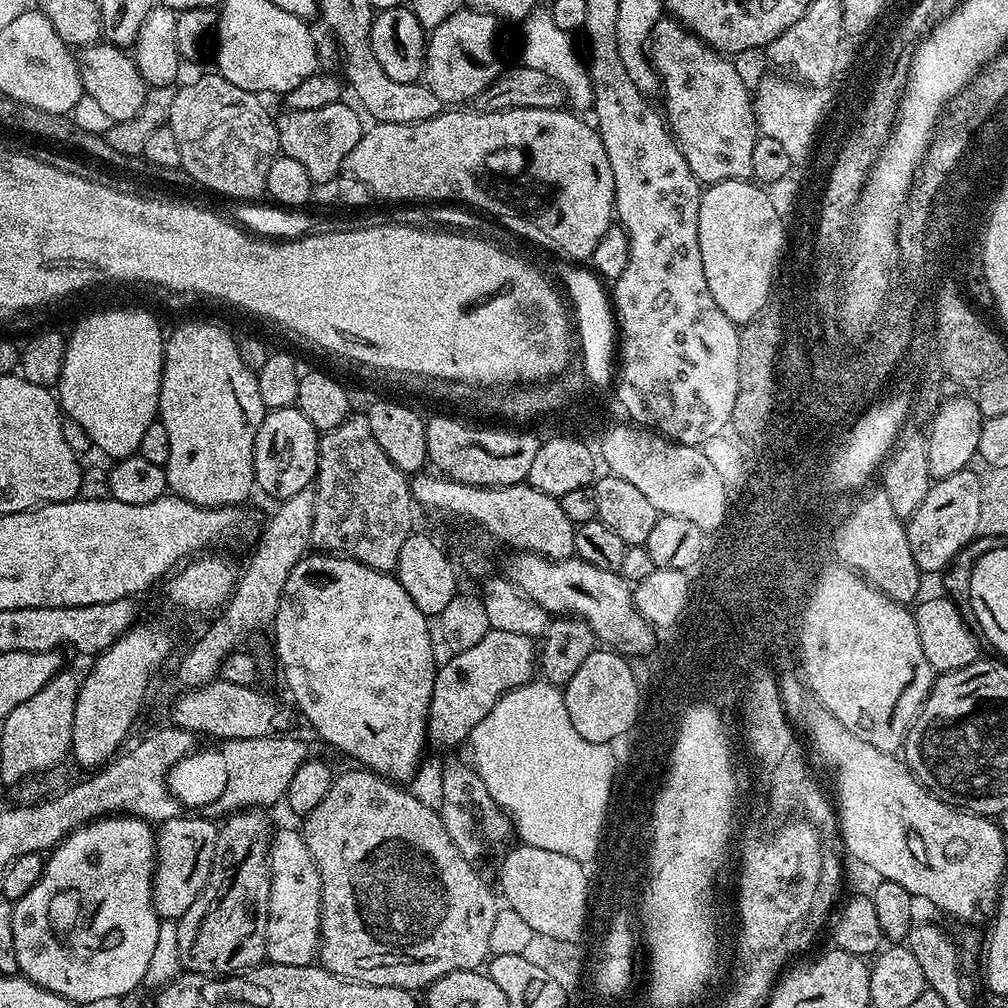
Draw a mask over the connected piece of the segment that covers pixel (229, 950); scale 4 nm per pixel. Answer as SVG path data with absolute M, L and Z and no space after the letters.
M241 810L217 827L210 878L194 906L176 925L180 962L189 972L219 978L265 963L264 927L270 902L268 845L274 827L264 815L260 810Z

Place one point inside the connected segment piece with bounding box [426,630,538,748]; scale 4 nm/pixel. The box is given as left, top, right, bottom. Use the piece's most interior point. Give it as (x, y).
(469, 685)

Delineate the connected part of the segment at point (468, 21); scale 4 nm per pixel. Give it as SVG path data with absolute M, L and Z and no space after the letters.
M463 7L450 14L442 26L431 29L424 50L423 83L441 99L444 106L464 106L475 101L500 77L500 52L496 49L497 21L488 12Z

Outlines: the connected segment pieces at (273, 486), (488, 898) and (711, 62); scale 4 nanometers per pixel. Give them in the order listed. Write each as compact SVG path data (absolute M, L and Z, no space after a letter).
M274 408L265 415L254 442L254 474L256 488L279 502L298 494L298 490L313 487L318 466L320 436L316 427L302 414L300 409Z
M356 770L360 772L344 772L335 777L330 786L330 790L326 790L326 798L322 798L322 802L318 802L318 806L314 806L314 810L309 814L309 816L303 817L302 824L302 835L306 846L310 850L310 854L314 858L316 863L316 869L320 875L320 882L322 884L322 910L320 911L320 947L318 949L318 960L319 963L327 970L327 972L332 972L335 976L340 977L341 980L353 980L359 984L369 984L370 986L390 986L391 988L407 988L409 990L420 990L427 989L428 985L433 984L438 978L442 978L446 974L451 972L466 972L469 970L476 970L481 967L489 959L490 953L488 947L490 946L490 930L494 930L494 918L498 911L498 900L492 897L492 892L488 889L488 884L479 876L478 873L472 869L474 866L473 861L468 859L459 852L458 846L451 841L450 836L446 832L446 827L443 825L443 820L440 818L439 811L435 807L432 808L424 800L419 800L416 796L411 796L407 792L407 787L401 786L399 783L386 780L382 776L376 775L374 772L367 770Z
M661 18L654 26L650 41L650 63L660 77L662 97L664 96L662 112L694 178L704 186L727 180L752 180L750 154L752 141L758 135L754 96L750 88L744 85L743 74L728 60L731 59L727 55L709 48L678 20Z

